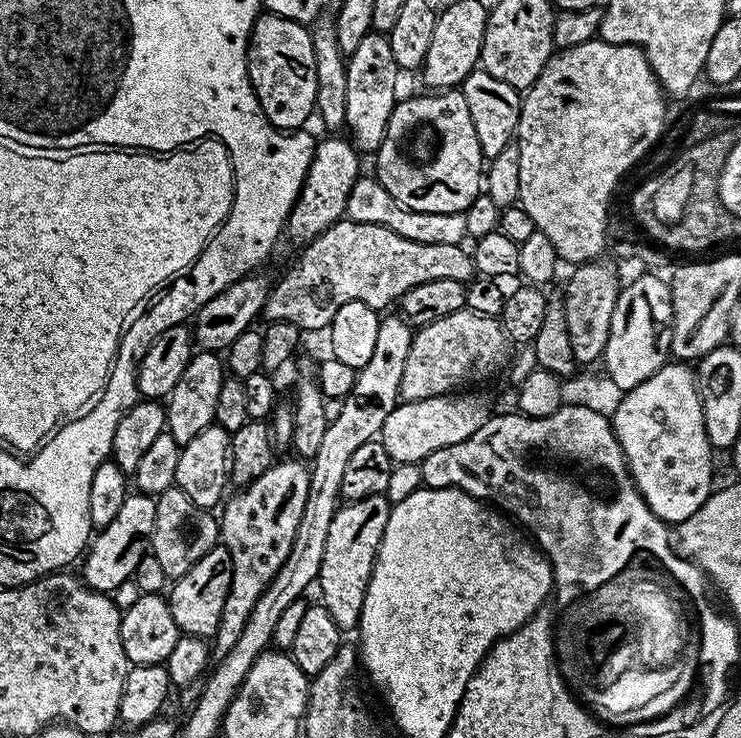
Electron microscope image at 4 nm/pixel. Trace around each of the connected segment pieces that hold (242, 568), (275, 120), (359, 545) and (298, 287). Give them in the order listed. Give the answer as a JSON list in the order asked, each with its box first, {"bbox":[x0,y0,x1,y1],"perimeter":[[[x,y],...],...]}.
[{"bbox":[214,459,309,657],"perimeter":[[[291,459],[281,464],[280,461],[273,462],[263,474],[254,478],[254,482],[241,487],[237,496],[229,495],[223,505],[224,513],[219,513],[220,540],[232,559],[232,577],[226,606],[222,606],[222,618],[214,637],[217,657],[227,654],[230,646],[242,638],[242,630],[246,626],[246,618],[250,618],[250,610],[254,610],[254,602],[258,602],[274,574],[278,574],[282,562],[286,562],[298,522],[302,522],[309,469],[299,459]]]},{"bbox":[248,14,316,130],"perimeter":[[[261,14],[252,28],[252,38],[248,41],[248,73],[254,86],[254,94],[270,123],[281,130],[300,130],[308,119],[313,119],[316,106],[316,67],[314,66],[314,46],[311,31],[305,25],[290,18],[271,14]]]},{"bbox":[319,495,392,630],"perimeter":[[[387,495],[367,496],[341,503],[334,514],[334,522],[330,522],[326,551],[322,553],[319,599],[341,630],[355,629],[359,623],[366,586],[372,577],[372,567],[376,565],[376,551],[380,549],[380,539],[384,537],[391,513],[392,504]]]},{"bbox":[262,218,474,333],"perimeter":[[[347,218],[330,225],[321,236],[307,241],[303,248],[304,253],[293,262],[292,269],[277,284],[269,287],[262,316],[268,322],[290,322],[305,333],[327,329],[336,311],[346,302],[366,302],[366,306],[383,310],[387,304],[393,305],[406,290],[422,286],[422,282],[434,282],[438,278],[468,282],[474,276],[472,259],[466,252],[464,254],[465,249],[461,245],[414,242],[410,238],[402,238],[402,234],[394,234],[394,230],[386,226]]]}]

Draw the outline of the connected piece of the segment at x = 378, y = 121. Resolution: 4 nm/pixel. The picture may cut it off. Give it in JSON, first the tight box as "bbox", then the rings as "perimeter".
{"bbox":[346,32,398,154],"perimeter":[[[369,32],[366,38],[362,38],[358,50],[347,57],[346,60],[346,128],[352,131],[351,143],[357,153],[375,154],[382,146],[382,138],[386,134],[386,126],[390,122],[390,114],[396,109],[398,95],[396,96],[396,75],[398,69],[394,62],[394,54],[390,50],[390,42],[387,35],[379,32]]]}

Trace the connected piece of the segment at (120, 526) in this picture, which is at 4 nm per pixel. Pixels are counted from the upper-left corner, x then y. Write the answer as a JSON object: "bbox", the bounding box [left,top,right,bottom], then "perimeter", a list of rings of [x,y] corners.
{"bbox":[82,494,156,594],"perimeter":[[[129,494],[122,502],[122,510],[118,510],[114,522],[99,529],[89,543],[82,560],[84,583],[95,592],[105,594],[115,593],[115,588],[122,587],[127,580],[129,583],[135,577],[138,562],[142,562],[142,558],[149,555],[155,517],[156,501],[153,497],[147,494]]]}

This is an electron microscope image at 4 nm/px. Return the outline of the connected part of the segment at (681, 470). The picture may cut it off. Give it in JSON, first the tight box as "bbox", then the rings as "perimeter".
{"bbox":[610,362,714,526],"perimeter":[[[669,362],[619,398],[620,405],[610,419],[636,489],[659,520],[678,526],[701,508],[714,491],[714,449],[706,434],[693,369],[684,362]]]}

